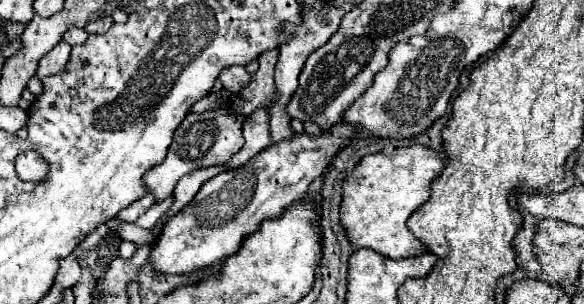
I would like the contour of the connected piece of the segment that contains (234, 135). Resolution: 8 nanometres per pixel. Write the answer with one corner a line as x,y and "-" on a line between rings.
226,108
208,110
208,112
202,112
202,114
188,114
184,118
184,122
176,128
174,140
168,148
164,162
150,168
144,174
146,190
156,198
156,204
158,204
158,202
172,196
172,192
174,192
174,188
176,188
176,184
182,176
186,176
194,170
200,170
200,168
224,164
242,146
244,146
244,138
242,138
242,116
240,114
226,110

